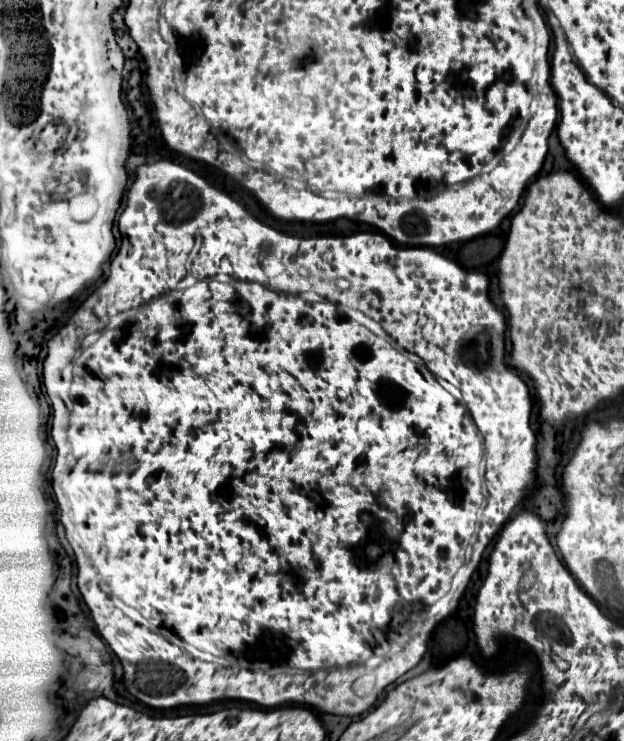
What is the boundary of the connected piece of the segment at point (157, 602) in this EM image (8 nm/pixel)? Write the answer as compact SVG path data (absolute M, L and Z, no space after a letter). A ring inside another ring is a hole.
M158 160L158 162L148 162L148 164L144 164L144 166L140 166L140 168L138 168L138 170L136 170L136 178L134 178L134 182L132 182L132 186L130 186L130 190L128 190L128 202L126 202L126 208L124 208L124 212L122 212L122 216L120 216L120 218L118 218L118 228L120 228L120 232L122 232L122 248L120 248L120 252L118 252L118 254L116 254L116 258L114 258L114 260L112 260L112 268L110 268L110 276L108 276L108 280L106 280L106 282L104 282L104 284L102 284L102 286L100 286L100 288L96 288L96 290L94 290L94 292L92 292L92 294L90 294L90 296L88 296L88 298L86 298L86 300L84 300L84 302L82 302L82 304L80 304L80 308L78 308L78 310L76 310L76 312L74 312L74 316L72 316L72 318L70 318L70 320L68 320L68 324L66 324L66 326L64 326L64 328L62 328L62 330L60 330L60 332L58 332L58 336L54 336L54 338L52 338L52 340L49 340L49 341L48 341L48 343L47 343L47 345L48 345L48 354L47 354L47 356L46 356L46 358L45 358L45 360L44 360L44 368L43 368L43 374L44 374L44 377L43 377L43 378L44 378L44 386L46 386L46 394L48 394L48 398L50 398L50 402L52 402L52 410L53 410L53 411L52 411L52 416L51 416L51 427L50 427L50 436L51 436L51 439L52 439L52 440L53 440L53 442L54 442L54 444L55 444L55 447L56 447L56 459L55 459L55 464L54 464L54 466L53 466L53 471L52 471L52 473L51 473L51 479L52 479L52 480L53 480L53 481L52 481L52 484L60 484L60 486L52 486L52 489L53 489L53 491L54 491L54 494L55 494L55 497L56 497L56 502L58 502L58 508L60 508L60 520L62 520L62 524L64 524L64 528L66 528L66 538L68 538L68 542L70 542L70 546L72 546L72 548L74 548L74 546L80 546L80 550L74 550L74 554L76 554L76 564L78 564L78 588L80 588L80 594L82 594L82 598L84 598L84 602L86 602L86 604L88 604L88 608L90 608L90 614L92 614L92 620L94 620L94 624L96 624L96 630L98 630L98 634L100 634L100 636L102 636L102 638L104 638L104 640L106 640L106 642L108 642L108 644L110 644L110 648L112 648L112 650L114 650L114 652L116 652L116 656L118 656L118 658L120 658L120 662L122 662L122 666L124 666L124 686L126 686L126 690L128 690L128 692L130 692L130 694L132 694L132 696L133 696L133 697L134 697L134 698L135 698L135 699L136 699L136 700L137 700L137 701L139 701L139 702L140 702L140 703L142 703L142 704L144 704L144 705L146 705L146 706L152 706L152 708L174 708L174 706L178 706L178 704L210 704L210 702L216 702L216 700L246 700L246 702L252 702L252 704L258 704L258 706L264 706L264 708L278 708L278 706L286 706L286 704L310 704L310 706L316 706L316 708L318 708L318 710L320 710L320 712L328 712L328 714L340 714L340 716L360 716L360 714L364 714L364 712L366 712L366 710L368 710L368 708L370 708L370 706L372 706L372 704L374 704L374 702L376 702L376 698L378 698L378 694L380 694L380 692L382 692L382 690L384 690L384 688L386 688L386 686L388 686L388 684L392 684L392 682L394 682L394 680L398 680L398 678L400 678L400 676L402 676L402 674L406 674L406 672L408 672L408 670L410 670L410 668L414 668L414 666L416 666L416 664L418 664L418 663L419 663L419 661L420 661L420 660L421 660L421 659L422 659L422 658L423 658L423 656L424 656L424 654L425 654L425 653L426 653L426 651L427 651L427 648L428 648L428 644L427 644L427 643L426 643L426 641L427 641L427 640L428 640L428 639L427 639L427 635L428 635L428 636L429 636L429 637L430 637L430 638L431 638L431 635L432 635L432 634L433 634L433 632L434 632L434 630L435 630L435 629L436 629L436 627L437 627L437 626L438 626L438 625L439 625L439 624L440 624L440 622L442 622L442 621L443 621L443 620L444 620L444 619L445 619L445 618L446 618L446 617L448 617L448 616L449 616L449 615L450 615L450 614L451 614L451 613L453 613L453 612L454 612L454 611L455 611L455 610L456 610L456 608L458 608L458 606L459 606L459 601L460 601L460 599L461 599L461 597L462 597L462 596L463 596L463 594L464 594L464 591L465 591L465 589L466 589L466 587L467 587L467 584L468 584L468 583L469 583L469 582L470 582L470 580L471 580L471 577L472 577L472 575L473 575L473 573L474 573L474 572L475 572L475 570L476 570L476 569L477 569L477 567L478 567L478 565L479 565L479 563L480 563L480 561L481 561L481 558L482 558L482 555L483 555L483 553L484 553L484 549L486 549L486 548L487 548L487 547L488 547L488 545L489 545L489 544L490 544L490 543L491 543L491 542L492 542L492 541L493 541L493 539L494 539L494 536L496 536L496 534L498 534L498 530L500 530L500 528L502 528L502 526L504 526L504 522L506 522L506 520L508 520L508 518L510 518L510 516L512 516L512 512L514 512L514 508L516 508L516 506L518 506L518 504L522 504L522 500L524 500L524 498L526 498L526 496L528 496L528 492L530 492L530 490L532 490L532 488L534 488L534 470L536 470L536 452L534 452L534 444L536 444L536 438L534 438L534 432L532 432L532 430L530 430L530 410L532 410L532 404L530 404L530 394L528 394L528 388L526 388L526 384L524 384L524 382L522 382L522 378L520 378L520 376L518 376L518 374L516 374L516 372L514 372L514 370L512 370L512 368L508 368L508 364L506 364L506 362L504 362L504 360L506 360L506 316L504 316L504 312L502 312L502 310L500 310L500 308L498 308L498 306L496 306L496 304L494 304L494 302L492 302L492 298L490 298L490 280L488 280L488 276L486 276L486 274L482 274L482 272L476 272L476 270L464 270L464 268L462 268L462 266L461 266L461 265L460 265L460 264L459 264L459 263L458 263L458 262L456 262L456 261L454 261L454 260L452 260L452 259L450 259L450 258L448 258L448 257L447 257L447 256L445 256L445 255L444 255L444 254L442 254L442 253L440 253L440 252L438 252L438 250L437 250L437 251L436 251L436 250L435 250L435 249L433 249L433 248L426 248L426 246L412 246L412 248L410 248L410 246L396 246L396 244L395 244L395 243L394 243L394 242L393 242L393 241L391 241L391 240L390 240L390 239L389 239L389 238L388 238L388 237L387 237L387 236L385 236L385 235L384 235L384 234L383 234L383 233L381 233L381 232L378 232L378 233L376 233L376 232L356 232L356 233L354 233L354 234L352 234L352 236L340 236L340 235L319 235L319 236L314 236L314 237L310 237L310 238L301 238L301 237L298 237L298 236L292 236L292 235L287 235L287 234L285 234L285 233L283 233L283 232L280 232L280 231L278 231L278 230L275 230L275 229L273 229L273 228L271 228L271 227L270 227L270 226L267 226L267 225L266 225L266 224L264 224L264 223L263 223L263 222L261 222L261 221L260 221L260 220L256 220L256 217L254 217L254 216L252 216L252 214L250 214L250 212L248 212L248 210L247 210L247 209L246 209L246 207L245 207L245 206L244 206L244 205L243 205L243 204L242 204L242 203L240 203L240 202L239 202L239 201L237 201L237 200L234 200L234 198L232 198L232 200L230 200L230 198L232 198L232 196L231 196L231 195L230 195L230 194L228 194L228 193L227 193L227 192L225 192L225 191L223 191L223 190L222 190L222 189L220 189L220 188L218 188L218 187L216 187L216 186L215 186L215 185L213 185L213 184L212 184L212 183L210 183L210 182L209 182L209 181L208 181L208 180L204 180L204 178L203 178L203 177L202 177L202 176L198 176L198 174L194 174L194 172L192 172L192 170L190 170L190 169L189 169L189 168L187 168L187 167L185 167L185 166L183 166L183 165L181 165L181 164L176 164L176 162L170 162L170 160ZM224 198L226 198L226 200L228 200L228 204L232 204L232 206L230 206L230 208L224 208ZM286 244L288 244L288 250L290 250L290 252L294 252L294 260L296 260L296 262L298 262L298 266L300 266L300 268L301 268L301 267L306 267L306 268L307 268L307 269L308 269L308 270L309 270L309 273L310 273L310 275L309 275L309 276L308 276L308 277L304 277L304 278L308 278L308 280L310 280L310 276L312 276L312 280L314 280L314 290L306 290L306 292L307 292L307 291L315 291L315 292L316 292L316 293L318 293L318 294L320 294L320 295L322 295L322 296L324 296L324 297L325 297L325 298L324 298L324 297L323 297L323 301L329 301L329 302L306 302L306 300L302 300L302 298L300 298L300 296L298 296L298 295L299 295L299 294L298 294L298 292L302 292L302 278L300 278L300 276L292 276L292 278L296 278L296 280L292 280L292 286L290 286L290 280L288 280L288 286L286 286L286 284L282 284L282 286L280 286L280 290L284 290L284 292L290 292L290 290L296 290L296 294L280 294L280 292L274 292L274 290L272 290L272 289L271 289L271 288L269 288L269 287L268 287L268 286L266 286L266 285L263 285L263 284L268 284L268 282L270 282L270 278L266 278L266 274L264 274L264 272L262 272L262 266L260 266L260 260L262 260L262 256L264 256L264 254L266 254L266 252L276 252L276 254L278 254L278 255L284 255L284 254L282 254L282 250L284 250L284 246L286 246ZM202 248L204 248L204 252L206 252L206 250L218 250L218 252L226 252L226 274L228 274L228 275L226 275L226 276L228 276L228 277L230 277L230 276L232 276L232 277L231 277L231 278L232 278L232 279L231 279L231 281L229 281L229 282L226 282L226 284L222 284L222 282L218 282L218 280L217 280L217 279L216 279L216 278L215 278L215 277L216 277L216 276L200 276L200 272L202 272L202 266L198 266L198 264L200 264L200 263L202 263L202 262L198 262L198 254L200 254L200 250L202 250ZM336 278L348 278L348 280L350 280L350 282L352 282L352 288L350 288L350 289L349 289L349 290L347 290L347 291L348 291L348 294L346 294L346 298L344 298L344 300L342 300L342 302L346 302L346 303L344 303L344 304L340 304L340 303L339 303L339 310L338 310L338 306L337 306L337 304L336 304L336 303L334 303L334 302L332 302L332 301L330 301L330 300L332 300L332 294L334 294L334 292L332 292L332 290L330 290L330 288L329 288L329 286L326 286L326 285L329 285L329 281L330 281L330 280L333 280L333 279L334 279L334 280L335 280L335 279L336 279ZM382 338L388 338L388 339L393 339L393 340L395 340L395 341L396 341L396 342L397 342L397 344L399 344L399 345L400 345L400 346L402 346L402 348L404 348L404 350L408 350L408 352L412 352L412 354L418 354L418 356L420 356L420 358L422 358L422 360L424 360L424 362L422 362L422 360L420 360L420 358L416 358L416 356L410 356L410 354L402 354L402 352L398 352L398 350L396 350L396 348L394 348L394 346L390 346L390 342L388 342L388 340L382 340ZM406 550L414 550L414 558L420 558L420 552L424 552L424 560L420 560L420 562L422 562L422 564L420 564L420 562L418 562L418 564L416 564L416 562L414 562L414 560L404 560L404 558L402 558L402 554L404 554L404 556L406 556ZM108 590L112 590L112 594L114 594L114 596L118 596L118 598L120 598L120 600L122 600L122 602L124 602L124 604L125 604L125 605L124 605L124 606L128 606L128 607L132 607L132 608L136 608L136 610L138 610L138 611L139 611L139 612L140 612L140 613L141 613L141 615L142 615L142 616L143 616L143 617L144 617L144 619L145 619L145 627L146 627L146 630L144 630L144 634L130 634L130 620L128 620L128 618L122 618L122 620L120 620L120 608L116 608L116 606L112 606L112 598L110 598L110 594L108 594ZM213 657L215 657L215 658L216 658L216 662L207 662L207 661L209 661L209 659L211 659L211 658L213 658ZM226 658L230 658L230 660L232 660L232 664L228 664L228 666L227 666L227 665L226 665Z

